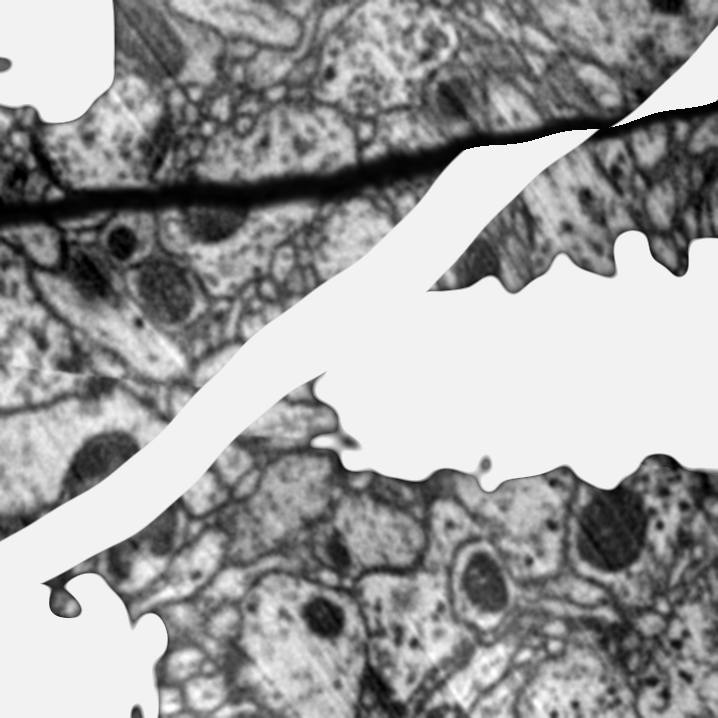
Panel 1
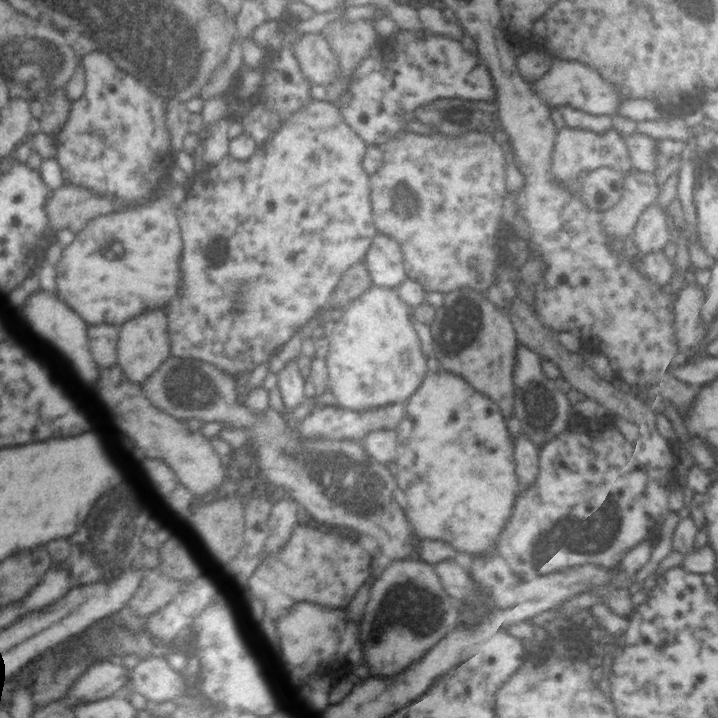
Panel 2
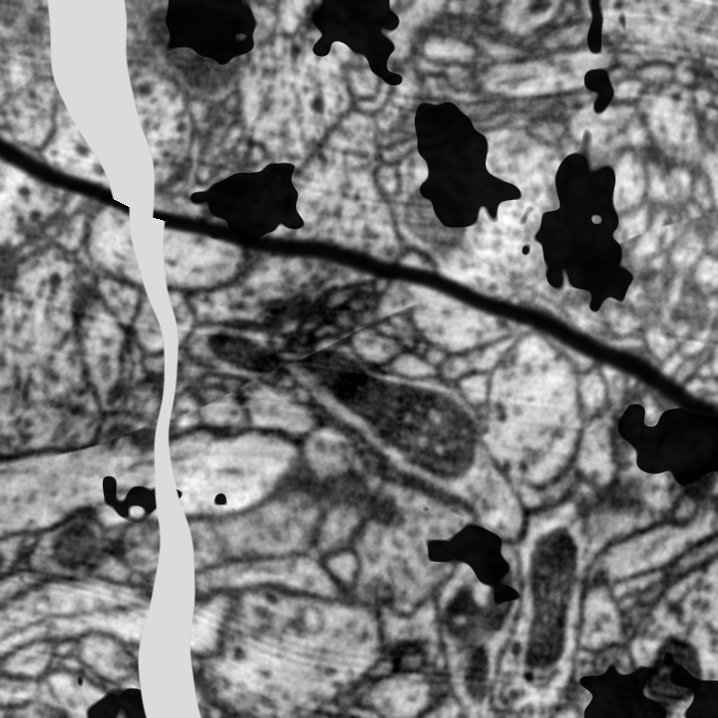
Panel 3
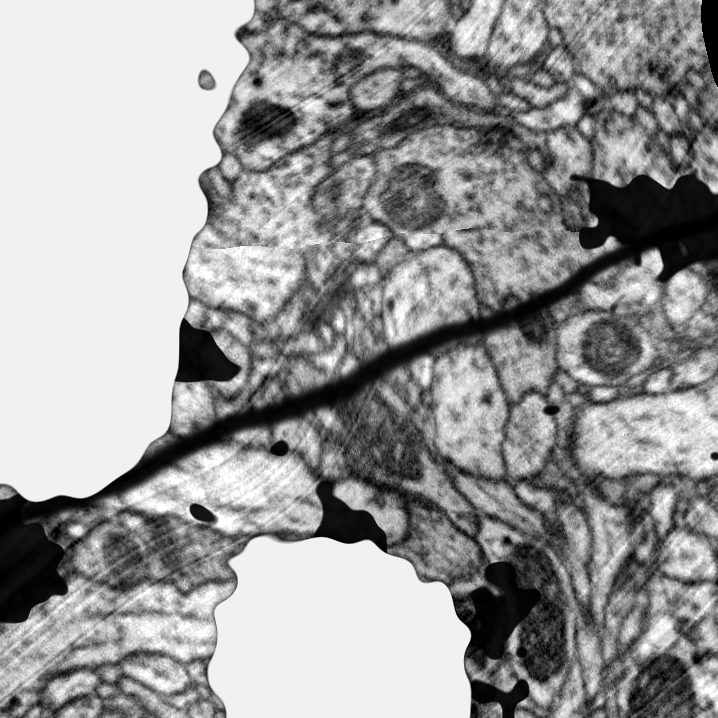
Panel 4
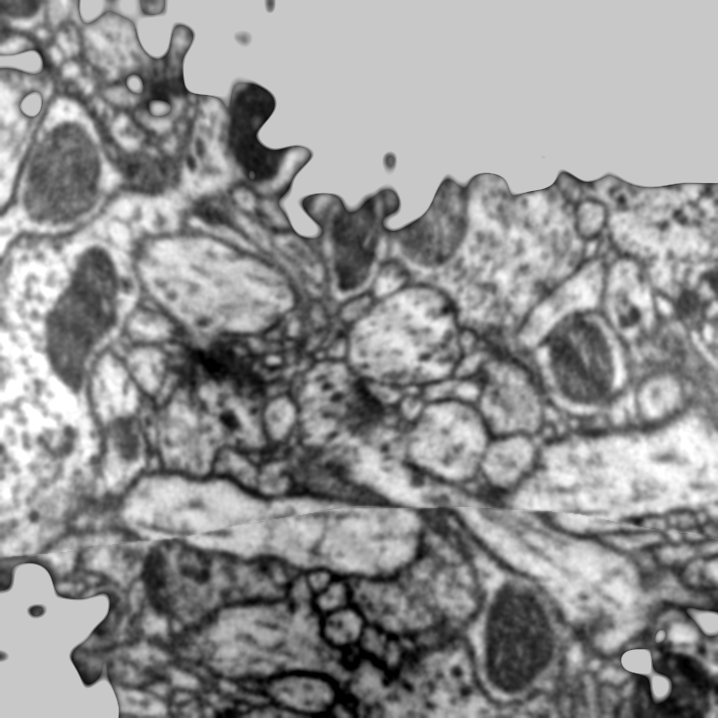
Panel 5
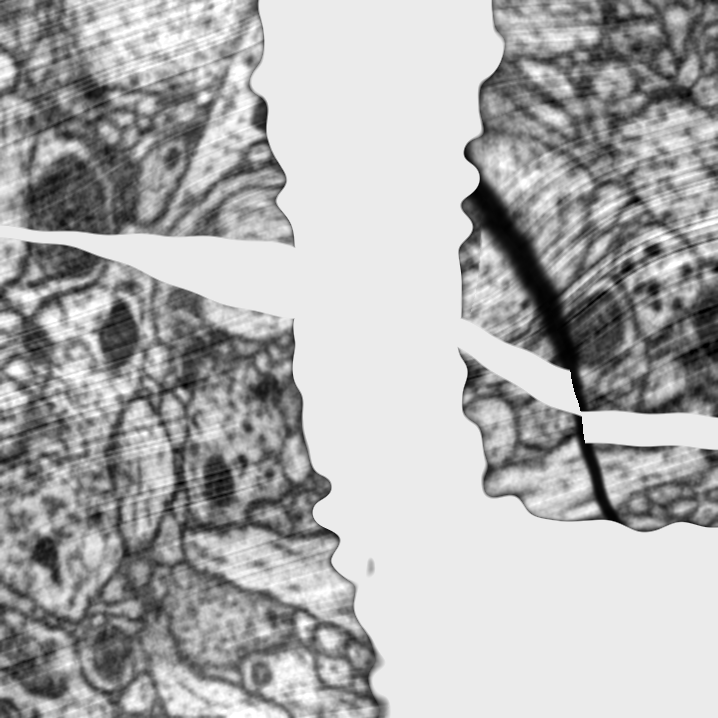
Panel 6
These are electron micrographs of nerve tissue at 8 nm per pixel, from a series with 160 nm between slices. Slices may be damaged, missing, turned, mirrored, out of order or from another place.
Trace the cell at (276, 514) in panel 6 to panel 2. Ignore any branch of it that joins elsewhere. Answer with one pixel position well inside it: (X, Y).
(164, 437)

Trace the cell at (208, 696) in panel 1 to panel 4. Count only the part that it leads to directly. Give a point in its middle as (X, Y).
(162, 675)

